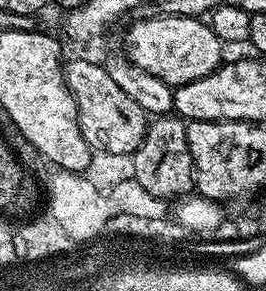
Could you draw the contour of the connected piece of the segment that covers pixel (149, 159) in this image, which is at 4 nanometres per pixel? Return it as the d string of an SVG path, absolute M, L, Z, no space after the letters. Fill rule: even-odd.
M174 113L159 115L147 122L144 141L132 156L132 177L152 193L153 197L172 201L174 198L177 200L179 197L189 196L195 190L194 162L188 149L186 124L187 120Z

